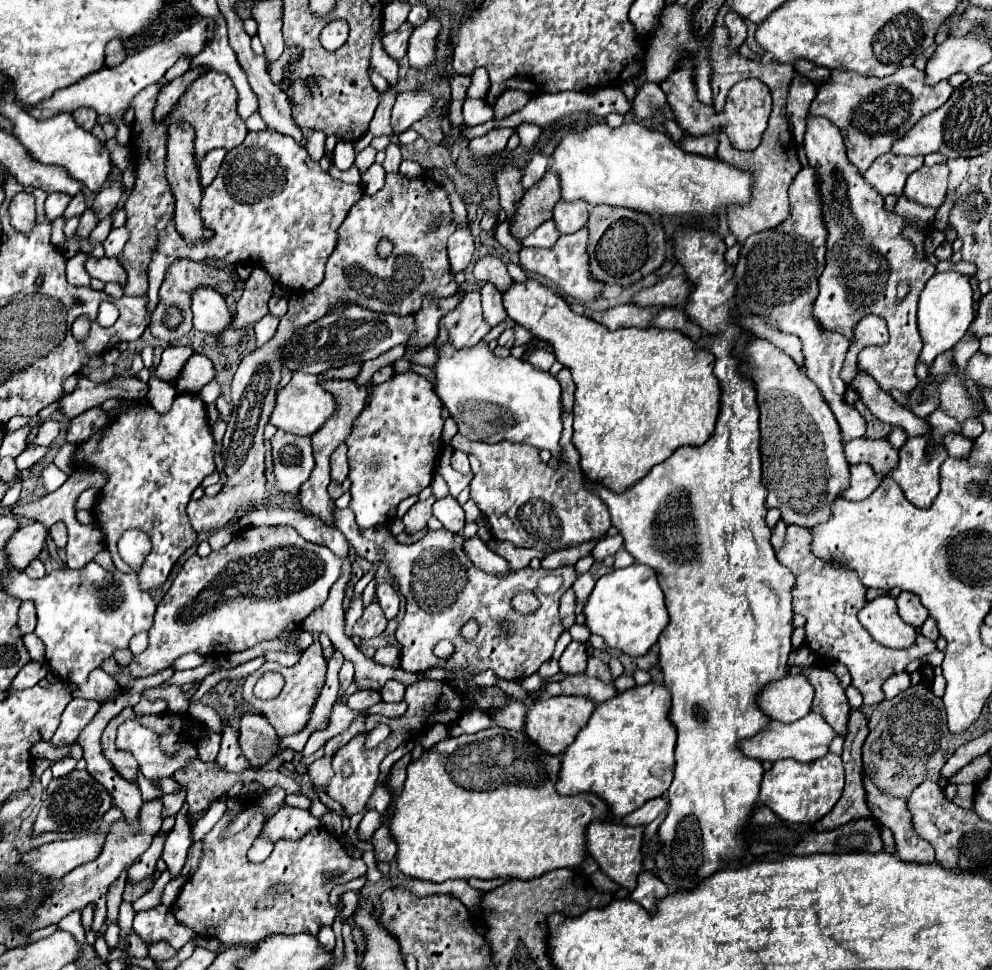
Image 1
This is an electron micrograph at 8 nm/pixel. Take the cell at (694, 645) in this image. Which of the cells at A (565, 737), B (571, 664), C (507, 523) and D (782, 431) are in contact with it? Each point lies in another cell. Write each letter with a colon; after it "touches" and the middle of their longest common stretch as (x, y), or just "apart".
A: apart
B: apart
C: touches (601, 501)
D: touches (759, 414)

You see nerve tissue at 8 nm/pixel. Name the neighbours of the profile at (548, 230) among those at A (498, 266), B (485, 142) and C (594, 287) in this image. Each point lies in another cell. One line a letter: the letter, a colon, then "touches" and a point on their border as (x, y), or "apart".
A: apart
B: apart
C: touches (542, 247)

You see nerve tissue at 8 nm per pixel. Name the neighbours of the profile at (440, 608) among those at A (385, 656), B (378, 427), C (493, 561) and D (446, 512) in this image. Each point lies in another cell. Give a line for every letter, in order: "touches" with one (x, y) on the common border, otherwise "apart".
A: touches (400, 656)
B: touches (366, 527)
C: touches (476, 565)
D: touches (451, 531)

